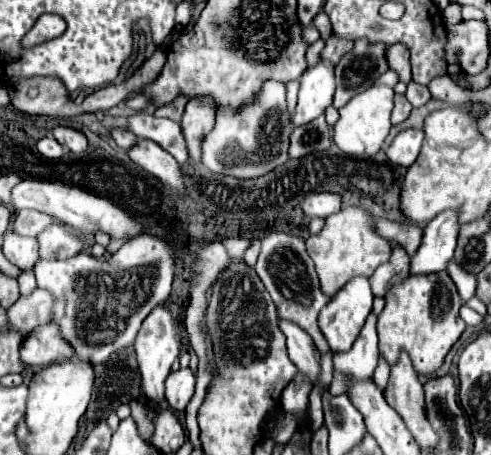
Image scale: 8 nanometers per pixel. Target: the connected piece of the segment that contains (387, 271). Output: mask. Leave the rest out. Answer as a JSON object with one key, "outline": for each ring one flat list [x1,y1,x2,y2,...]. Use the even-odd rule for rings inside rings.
{"outline":[[396,245,392,249,392,257,388,259,388,263,382,263,374,271,374,275,370,277,370,285,372,285,374,295,384,297,384,293,394,283,400,283,400,279,406,279,406,275,410,275,410,257,400,245]]}

